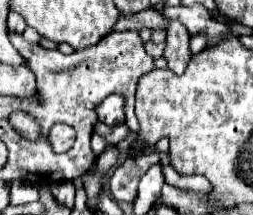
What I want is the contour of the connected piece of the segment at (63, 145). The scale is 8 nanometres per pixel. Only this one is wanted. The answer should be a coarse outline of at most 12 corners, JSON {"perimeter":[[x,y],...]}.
{"perimeter":[[69,125],[51,127],[53,151],[73,147],[75,131]]}

